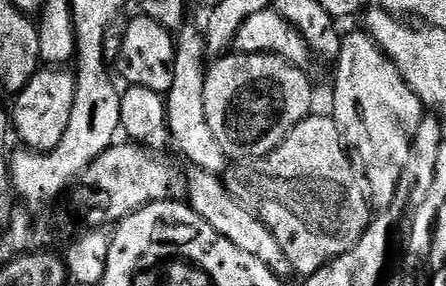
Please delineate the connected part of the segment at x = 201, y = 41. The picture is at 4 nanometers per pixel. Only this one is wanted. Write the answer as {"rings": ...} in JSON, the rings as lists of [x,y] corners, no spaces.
{"rings":[[[187,24],[179,31],[174,51],[174,71],[172,72],[172,88],[164,95],[166,103],[165,129],[170,132],[174,146],[187,158],[195,170],[225,175],[228,159],[224,148],[212,136],[212,128],[208,128],[208,112],[204,112],[204,84],[208,69],[205,35],[201,29]]]}

